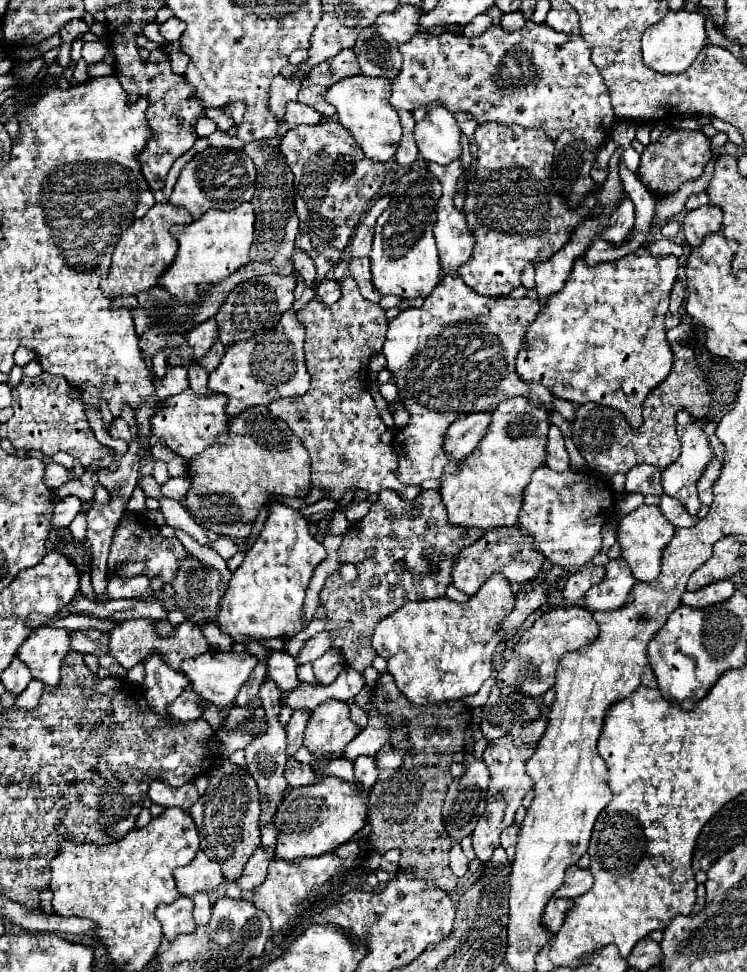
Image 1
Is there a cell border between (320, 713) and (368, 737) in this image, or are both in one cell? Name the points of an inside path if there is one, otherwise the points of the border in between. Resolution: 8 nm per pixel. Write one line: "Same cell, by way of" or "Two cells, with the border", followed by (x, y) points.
Two cells, with the border (342, 756), (347, 744), (355, 736), (359, 735), (360, 729)

